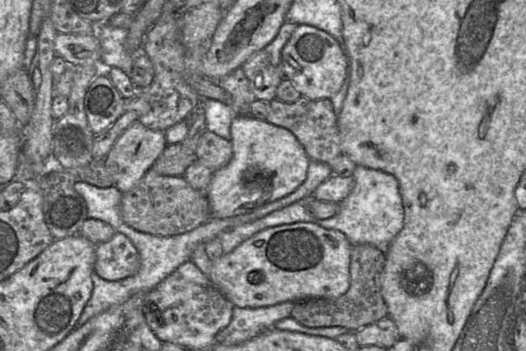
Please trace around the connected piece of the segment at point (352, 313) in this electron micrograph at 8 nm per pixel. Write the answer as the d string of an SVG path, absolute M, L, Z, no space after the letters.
M352 245L350 262L350 287L348 291L335 299L313 298L294 302L291 316L300 324L312 328L342 326L351 332L356 332L361 328L376 323L388 317L388 308L381 294L380 276L385 266L385 254L378 248L369 245Z

